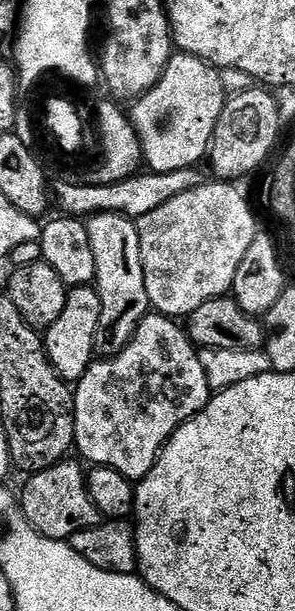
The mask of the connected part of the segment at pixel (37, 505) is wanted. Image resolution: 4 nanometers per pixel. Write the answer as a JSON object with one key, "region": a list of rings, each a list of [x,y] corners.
{"region":[[[67,458],[48,470],[33,473],[27,479],[30,481],[20,491],[20,507],[26,521],[44,534],[44,538],[69,542],[72,534],[80,534],[80,530],[88,530],[88,526],[102,523],[104,518],[96,510],[92,494],[88,494],[86,474],[87,469],[77,459]]]}

